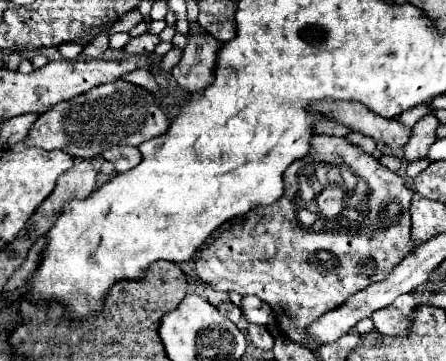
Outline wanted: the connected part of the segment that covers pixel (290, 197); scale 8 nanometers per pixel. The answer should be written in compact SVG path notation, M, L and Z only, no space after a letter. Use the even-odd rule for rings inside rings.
M317 135L313 139L313 145L309 149L309 153L295 161L291 167L287 167L287 171L283 173L283 179L285 179L285 195L275 201L273 205L267 205L267 207L257 207L253 211L249 211L245 215L245 221L239 221L235 223L231 229L225 229L213 243L209 243L197 257L197 263L195 263L195 271L197 275L207 281L209 285L215 285L219 291L235 291L235 293L241 293L241 295L257 295L259 299L263 299L265 303L271 305L273 313L275 313L275 323L279 325L279 329L295 343L303 343L307 345L309 339L303 335L303 329L313 323L317 317L321 317L323 313L331 311L331 309L337 309L341 303L345 303L353 293L365 289L367 285L371 285L373 281L383 281L401 261L403 257L407 257L411 251L415 251L415 247L419 243L415 243L415 239L411 239L411 217L409 217L409 205L411 205L411 197L413 197L413 189L411 185L397 173L389 171L387 167L383 167L379 163L379 159L371 157L369 153L365 153L361 147L349 143L345 137L333 137L333 135Z

